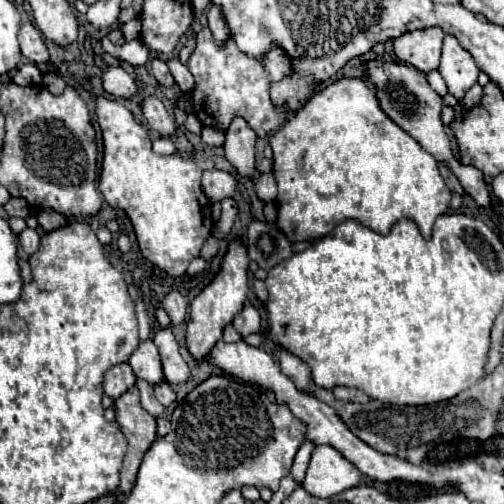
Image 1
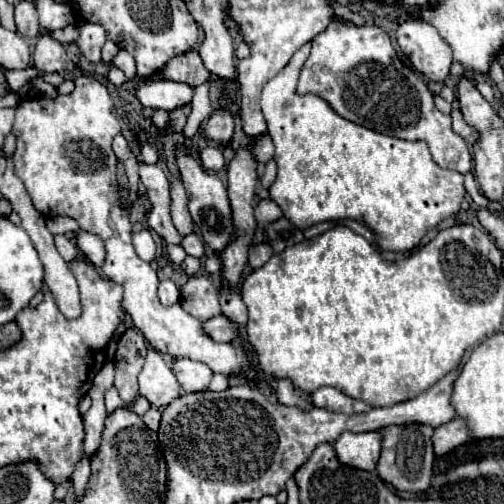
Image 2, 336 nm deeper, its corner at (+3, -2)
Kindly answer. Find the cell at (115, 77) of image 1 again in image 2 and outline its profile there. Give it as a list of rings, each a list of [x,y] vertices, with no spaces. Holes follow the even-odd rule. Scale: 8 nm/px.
[[[151,79],[135,87],[135,97],[141,101],[143,107],[173,111],[191,101],[193,89],[189,85],[167,79]]]

